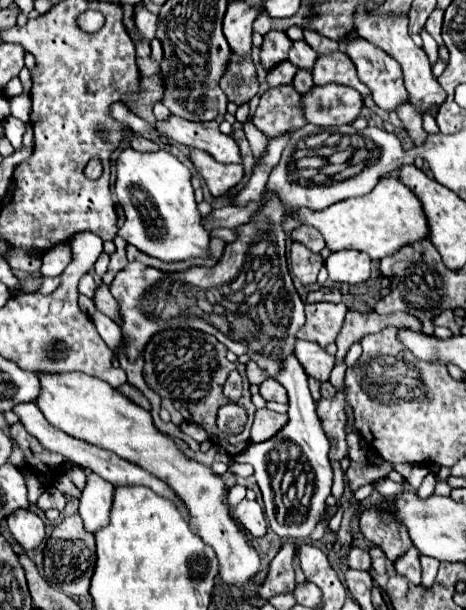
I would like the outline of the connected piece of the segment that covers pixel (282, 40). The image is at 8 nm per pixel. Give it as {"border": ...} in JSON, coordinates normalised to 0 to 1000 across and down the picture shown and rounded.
{"border":[[[586,49],[586,52],[569,56],[569,66],[560,72],[560,105],[569,108],[569,115],[616,98],[616,79],[620,75],[624,75],[624,66],[612,52]]]}

